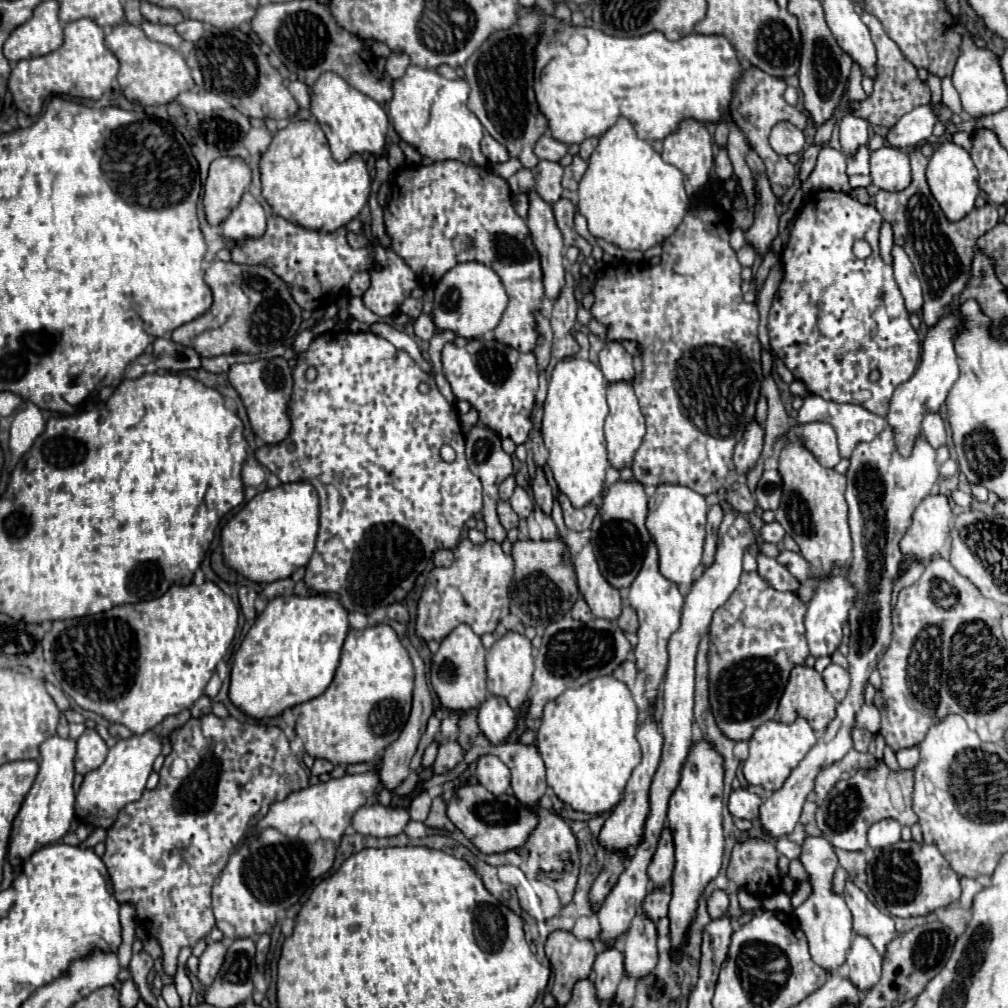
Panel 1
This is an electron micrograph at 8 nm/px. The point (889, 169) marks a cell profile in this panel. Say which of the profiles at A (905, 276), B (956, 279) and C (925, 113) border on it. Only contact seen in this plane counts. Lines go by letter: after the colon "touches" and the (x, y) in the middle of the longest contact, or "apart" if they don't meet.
A: apart
B: touches (908, 185)
C: touches (896, 147)

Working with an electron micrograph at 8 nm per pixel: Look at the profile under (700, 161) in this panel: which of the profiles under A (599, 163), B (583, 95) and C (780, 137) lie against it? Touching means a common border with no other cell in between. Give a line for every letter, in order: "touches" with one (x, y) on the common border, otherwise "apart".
A: touches (681, 173)
B: touches (679, 126)
C: apart

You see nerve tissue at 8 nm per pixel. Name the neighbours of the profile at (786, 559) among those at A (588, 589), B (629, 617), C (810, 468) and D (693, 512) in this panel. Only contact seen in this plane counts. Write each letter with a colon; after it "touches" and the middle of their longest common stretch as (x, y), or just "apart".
A: apart
B: apart
C: touches (807, 561)
D: apart

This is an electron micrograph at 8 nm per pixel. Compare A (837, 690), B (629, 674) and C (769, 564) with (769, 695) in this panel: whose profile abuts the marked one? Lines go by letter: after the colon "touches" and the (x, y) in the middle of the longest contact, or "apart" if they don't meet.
A: apart
B: apart
C: touches (771, 585)

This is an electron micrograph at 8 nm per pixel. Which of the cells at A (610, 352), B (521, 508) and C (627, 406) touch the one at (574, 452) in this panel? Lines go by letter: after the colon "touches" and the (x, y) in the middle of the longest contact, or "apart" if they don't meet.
A: touches (602, 373)
B: apart
C: touches (604, 425)

